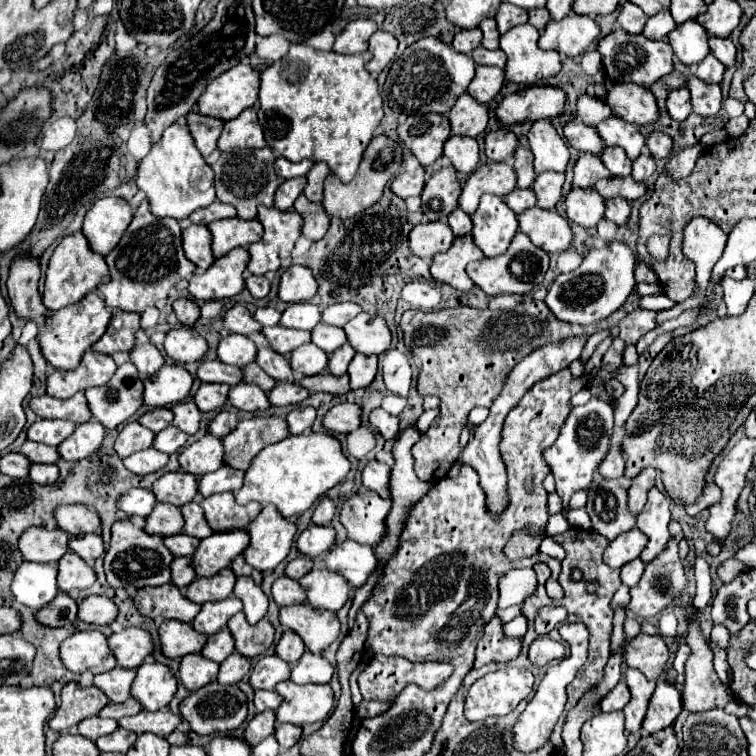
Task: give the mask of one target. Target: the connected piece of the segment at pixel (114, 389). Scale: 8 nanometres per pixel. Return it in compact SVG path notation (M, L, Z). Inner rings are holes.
M125 362L117 368L115 376L97 388L85 390L91 414L107 430L127 422L143 404L143 380L137 376L135 366Z

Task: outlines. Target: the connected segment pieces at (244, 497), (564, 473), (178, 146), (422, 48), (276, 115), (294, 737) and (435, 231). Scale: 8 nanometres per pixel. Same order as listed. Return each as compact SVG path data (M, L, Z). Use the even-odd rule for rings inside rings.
M305 432L299 436L287 436L285 440L263 448L245 472L245 482L239 492L235 492L237 504L275 504L285 516L299 516L309 510L327 490L341 484L351 470L351 462L341 450L341 442L331 434Z
M593 396L585 406L571 410L571 414L567 416L561 428L557 442L549 450L543 452L555 476L557 494L561 496L565 508L569 504L569 498L577 490L587 490L591 486L595 470L603 462L603 456L607 456L607 448L611 448L611 434L613 434L613 406Z
M177 124L169 126L163 132L163 138L153 144L151 152L141 160L137 170L137 186L145 192L151 212L159 218L189 218L197 208L209 206L215 200L213 188L213 170L197 152L193 138L187 128L179 128Z
M421 38L411 44L401 58L397 58L387 74L387 82L383 86L389 108L405 114L447 114L455 100L467 90L469 82L475 76L475 62L467 54L455 52L451 46L443 44L435 38Z
M291 44L289 52L273 62L271 66L267 66L263 72L261 72L261 92L259 92L259 124L263 128L263 134L265 134L265 142L267 146L271 146L277 154L281 154L283 158L291 160L291 162L299 162L299 160L313 160L313 162L327 162L331 172L335 172L343 182L351 182L355 178L355 172L359 170L359 160L367 148L367 144L371 142L373 134L375 134L375 128L379 126L381 118L383 118L383 100L381 100L381 94L379 94L379 86L377 86L377 80L375 76L371 76L367 70L365 70L365 62L369 60L369 54L337 54L337 52L321 52L321 50L313 50L309 46L303 46L303 44Z
M277 724L275 728L275 738L283 748L291 748L299 742L301 738L301 728L293 724Z
M443 222L417 224L409 234L411 252L419 258L433 258L435 254L447 252L447 248L451 248L453 240L455 240L455 236L453 236L449 224L443 224Z

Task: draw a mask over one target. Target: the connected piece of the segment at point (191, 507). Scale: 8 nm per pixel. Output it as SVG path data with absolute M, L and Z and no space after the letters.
M191 502L191 504L183 506L181 512L183 512L183 518L185 518L185 528L183 528L185 534L195 536L199 540L213 534L213 530L209 528L209 524L205 520L205 514L203 514L203 510L197 502Z

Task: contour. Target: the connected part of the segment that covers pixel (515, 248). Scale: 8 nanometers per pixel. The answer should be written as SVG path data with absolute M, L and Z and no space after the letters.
M517 232L505 254L495 256L495 258L483 258L479 262L471 262L467 266L467 274L489 296L497 296L497 294L503 294L503 292L507 292L507 294L527 294L543 282L543 276L545 276L547 268L549 268L549 254L543 252L541 248L537 248L523 232Z

